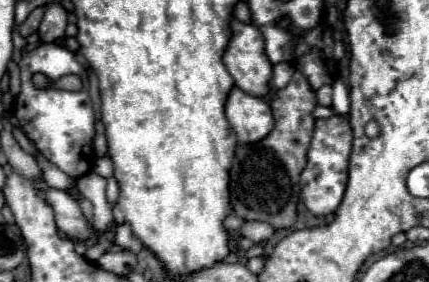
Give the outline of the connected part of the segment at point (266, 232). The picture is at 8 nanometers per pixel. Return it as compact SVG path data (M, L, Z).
M247 222L247 224L243 224L239 228L239 234L245 236L245 238L249 238L249 240L253 240L255 244L259 244L265 238L271 238L273 232L275 230L269 224L265 224L265 222Z

